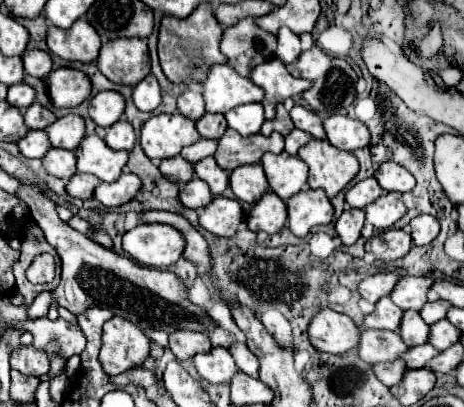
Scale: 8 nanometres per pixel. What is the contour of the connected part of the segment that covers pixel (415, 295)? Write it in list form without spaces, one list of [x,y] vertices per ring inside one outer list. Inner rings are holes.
[[[403,276],[389,298],[401,310],[419,310],[427,302],[427,290],[431,286],[431,278],[427,276]]]

